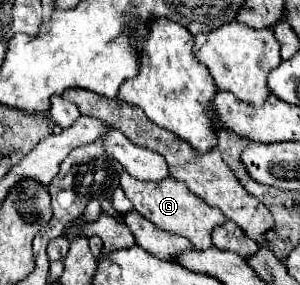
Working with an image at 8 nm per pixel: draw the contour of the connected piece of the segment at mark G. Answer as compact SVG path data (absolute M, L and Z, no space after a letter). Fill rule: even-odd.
M122 171L120 185L122 185L126 197L132 201L132 205L138 213L142 213L156 227L186 237L194 245L194 249L208 249L212 245L212 239L210 239L212 229L228 221L220 209L208 207L194 193L190 193L186 189L186 185L182 185L174 177L166 177L158 183L152 183L152 181L138 181L138 179L130 177L126 171Z

